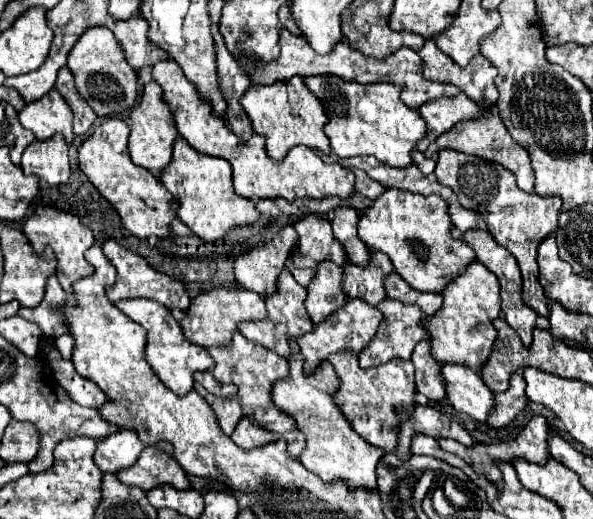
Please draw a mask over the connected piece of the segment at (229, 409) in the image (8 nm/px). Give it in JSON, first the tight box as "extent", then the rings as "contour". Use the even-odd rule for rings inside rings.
{"extent":[194,382,242,436],"contour":[[[198,382],[194,384],[194,390],[196,390],[198,394],[202,394],[204,400],[212,406],[220,430],[226,432],[226,436],[230,436],[230,434],[234,432],[236,424],[238,424],[240,418],[242,418],[242,408],[238,408],[238,398],[236,398],[236,396],[232,396],[230,400],[222,400],[222,398],[218,398],[218,396],[214,398],[214,396],[210,396],[210,394],[206,392],[206,388],[202,388],[202,384],[198,384]]]}

